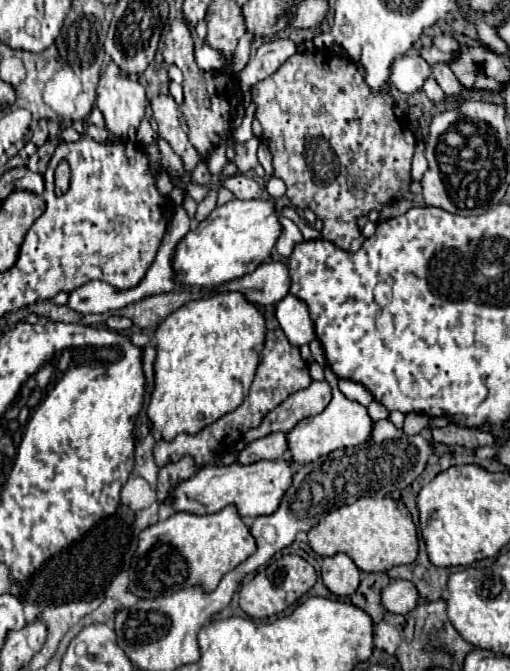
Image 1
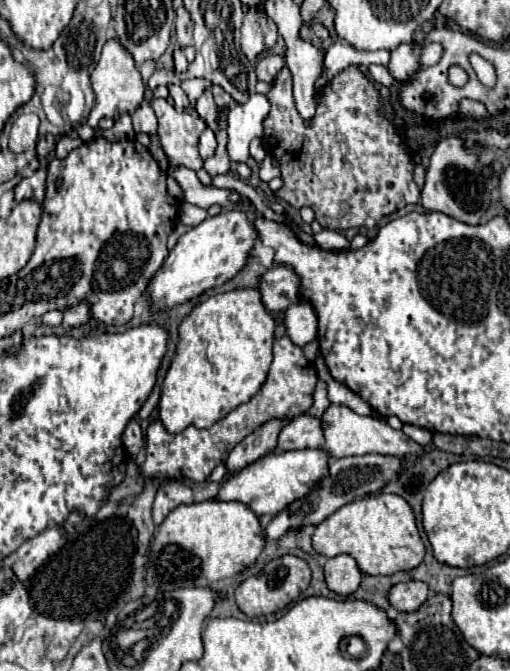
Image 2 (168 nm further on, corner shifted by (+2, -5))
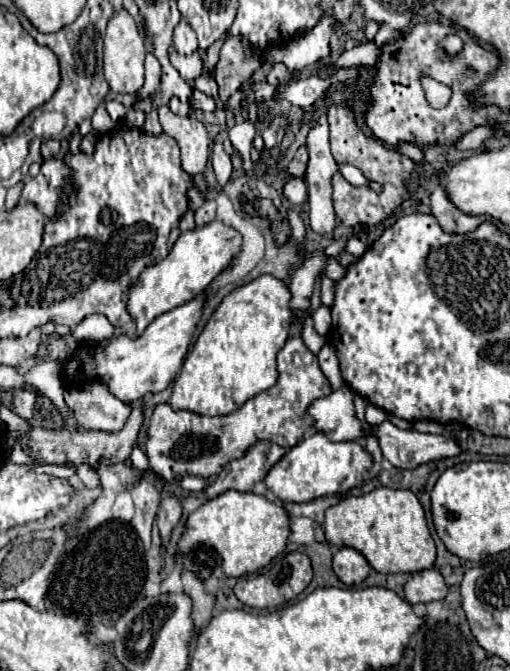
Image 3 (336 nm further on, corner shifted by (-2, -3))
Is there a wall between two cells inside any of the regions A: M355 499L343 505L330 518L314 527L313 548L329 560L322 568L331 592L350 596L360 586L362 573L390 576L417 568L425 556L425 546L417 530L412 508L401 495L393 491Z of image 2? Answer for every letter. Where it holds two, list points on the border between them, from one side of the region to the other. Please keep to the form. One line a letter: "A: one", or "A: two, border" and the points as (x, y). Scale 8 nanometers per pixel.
A: two, border (328, 558), (338, 553), (346, 553), (353, 558), (355, 565), (361, 573)

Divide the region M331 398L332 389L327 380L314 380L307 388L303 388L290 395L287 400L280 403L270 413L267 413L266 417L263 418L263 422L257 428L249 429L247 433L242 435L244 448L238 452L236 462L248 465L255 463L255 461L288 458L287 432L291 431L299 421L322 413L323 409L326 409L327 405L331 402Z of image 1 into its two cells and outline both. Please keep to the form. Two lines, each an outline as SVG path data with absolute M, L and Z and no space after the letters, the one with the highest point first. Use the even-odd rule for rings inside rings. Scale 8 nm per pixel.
M312 381L311 385L293 393L279 406L275 407L263 418L263 422L254 429L249 429L242 435L244 446L252 441L266 437L270 433L289 432L299 421L318 415L331 402L332 389L324 381Z
M275 432L244 446L236 462L248 465L261 460L282 460L289 457L288 453L287 433Z

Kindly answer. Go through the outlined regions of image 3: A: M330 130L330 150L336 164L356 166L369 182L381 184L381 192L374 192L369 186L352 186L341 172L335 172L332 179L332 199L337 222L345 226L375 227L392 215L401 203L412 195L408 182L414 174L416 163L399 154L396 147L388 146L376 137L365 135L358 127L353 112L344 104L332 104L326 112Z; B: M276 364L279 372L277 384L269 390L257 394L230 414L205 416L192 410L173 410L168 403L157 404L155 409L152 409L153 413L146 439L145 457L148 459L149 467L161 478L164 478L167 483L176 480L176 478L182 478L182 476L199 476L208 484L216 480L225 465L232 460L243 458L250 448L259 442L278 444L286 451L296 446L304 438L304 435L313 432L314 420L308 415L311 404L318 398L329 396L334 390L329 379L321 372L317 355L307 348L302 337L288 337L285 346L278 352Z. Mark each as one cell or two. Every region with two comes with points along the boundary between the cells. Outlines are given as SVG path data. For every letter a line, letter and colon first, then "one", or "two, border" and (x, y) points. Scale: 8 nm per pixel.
A: one
B: one

